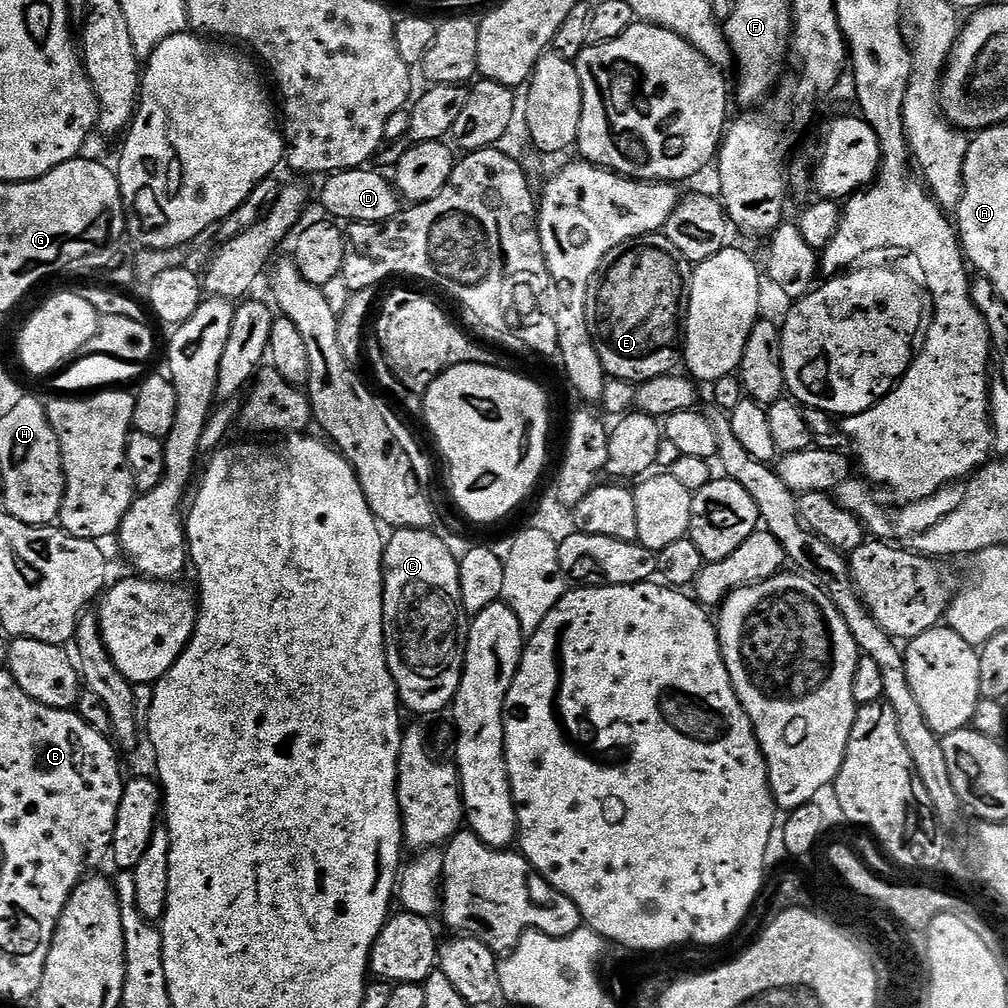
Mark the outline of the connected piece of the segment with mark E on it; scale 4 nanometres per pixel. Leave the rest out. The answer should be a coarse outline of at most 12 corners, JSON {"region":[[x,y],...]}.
{"region":[[662,234],[607,265],[588,325],[611,379],[667,376],[685,261]]}

